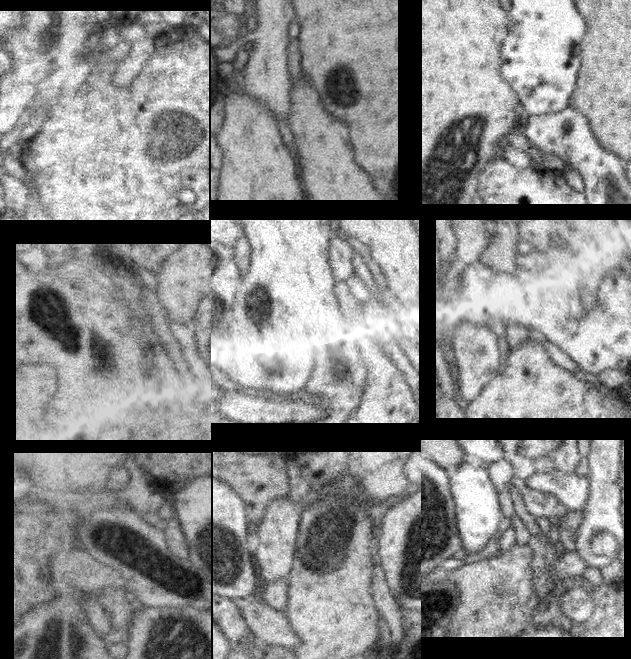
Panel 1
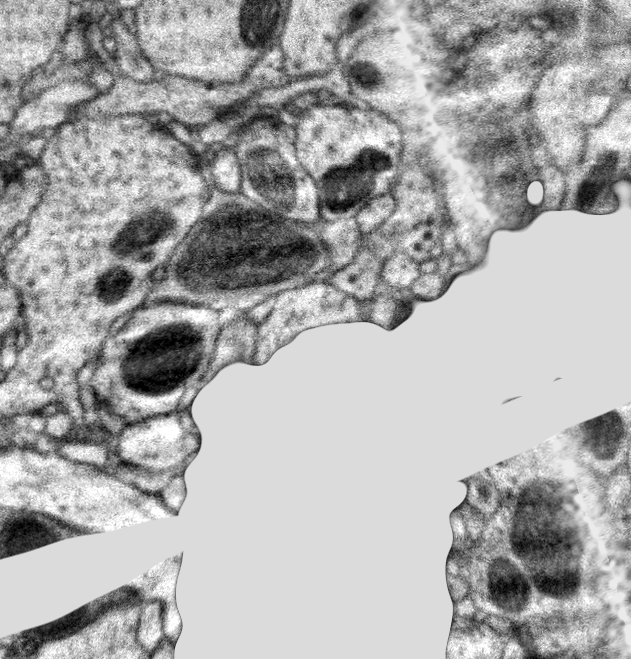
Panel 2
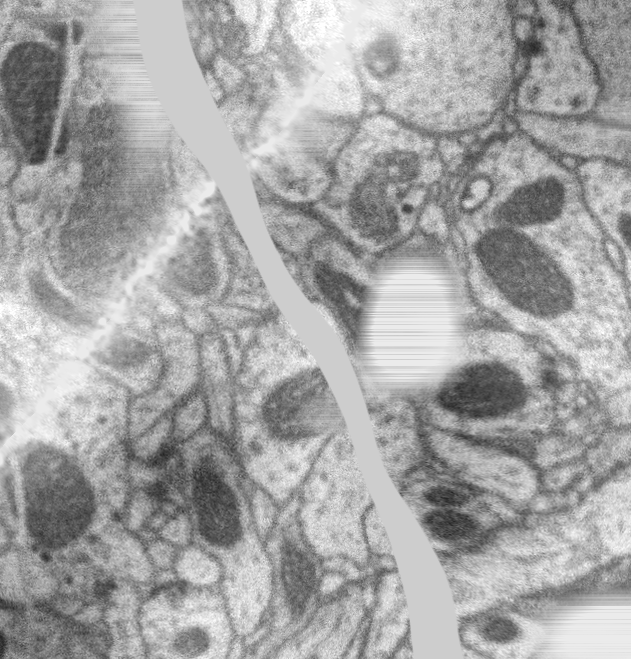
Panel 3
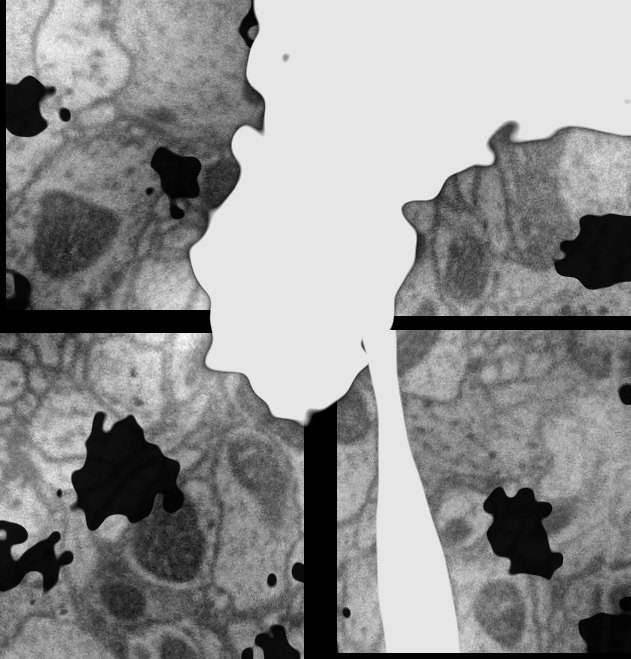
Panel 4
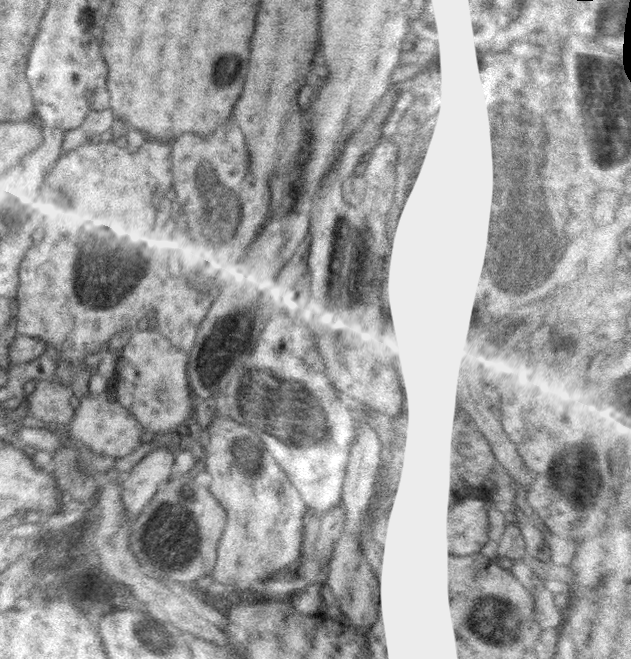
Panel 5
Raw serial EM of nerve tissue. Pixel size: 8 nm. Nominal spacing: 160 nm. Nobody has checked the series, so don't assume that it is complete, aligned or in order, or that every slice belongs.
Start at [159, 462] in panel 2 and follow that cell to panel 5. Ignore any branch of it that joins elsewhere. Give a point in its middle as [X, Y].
[142, 482]

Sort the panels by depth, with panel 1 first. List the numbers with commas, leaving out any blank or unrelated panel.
1, 4, 5, 3, 2

